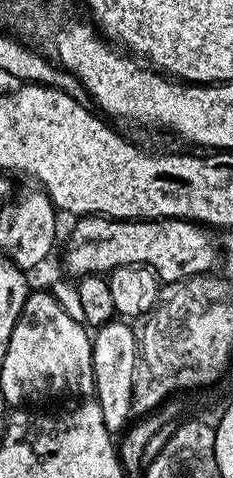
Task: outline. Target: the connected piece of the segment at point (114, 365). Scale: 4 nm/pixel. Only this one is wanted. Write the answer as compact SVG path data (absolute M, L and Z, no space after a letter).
M114 318L92 333L93 392L103 414L103 426L110 434L124 433L133 416L133 378L137 374L139 336L128 328L126 321Z

